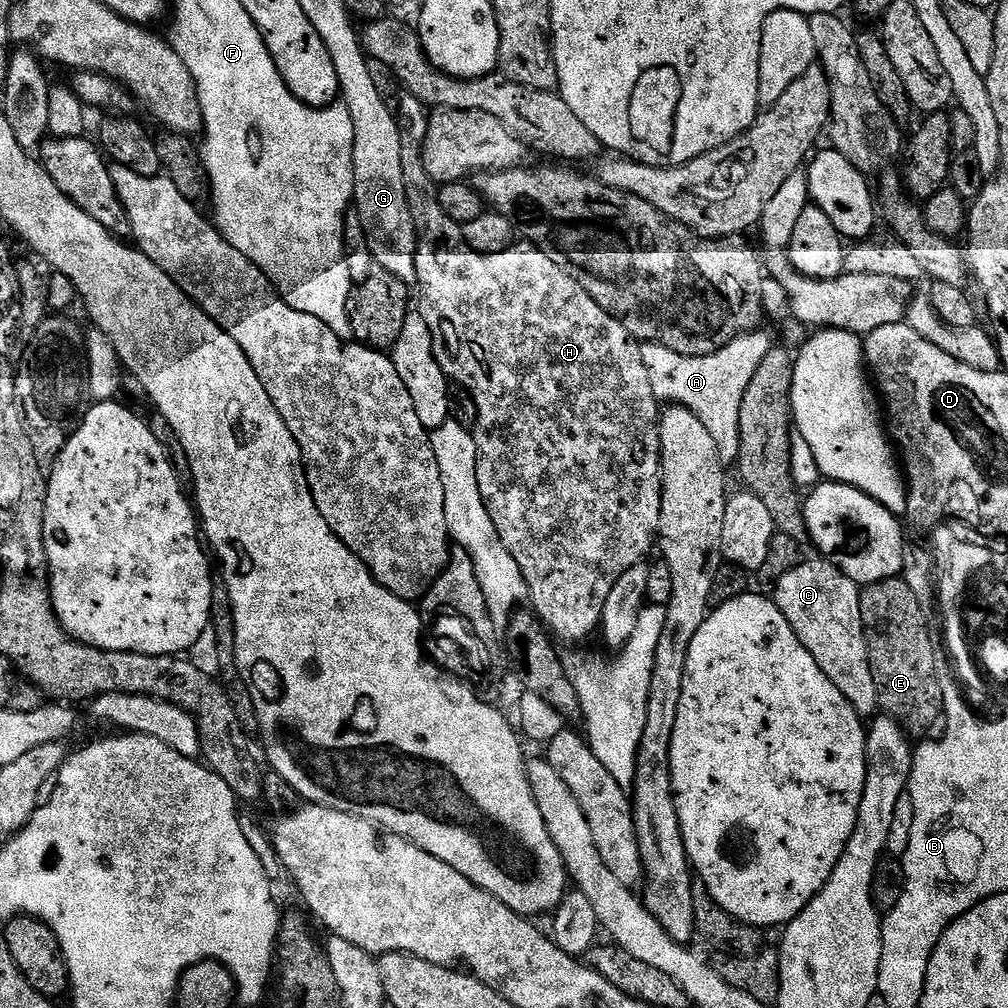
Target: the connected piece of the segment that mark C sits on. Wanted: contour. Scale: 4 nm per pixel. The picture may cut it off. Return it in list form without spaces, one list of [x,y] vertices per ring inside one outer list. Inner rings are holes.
[[[823,558],[805,559],[786,578],[776,583],[774,599],[778,610],[790,622],[794,634],[810,650],[814,662],[822,666],[822,674],[842,690],[846,702],[862,718],[877,715],[878,686],[874,686],[874,674],[868,657],[868,643],[860,609],[861,585],[855,584],[840,568]]]

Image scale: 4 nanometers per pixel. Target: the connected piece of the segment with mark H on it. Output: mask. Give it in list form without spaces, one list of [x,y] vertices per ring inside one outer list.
[[[404,94],[399,97],[398,103],[395,105],[396,122],[400,126],[400,137],[402,138],[402,178],[406,178],[406,190],[408,191],[408,201],[410,202],[410,210],[416,219],[417,233],[422,234],[416,250],[416,279],[415,283],[420,284],[420,305],[418,311],[422,318],[426,318],[426,326],[430,326],[430,334],[434,342],[434,358],[438,358],[438,366],[443,370],[445,376],[453,385],[461,384],[466,391],[472,395],[472,400],[476,403],[476,428],[474,427],[474,435],[476,437],[476,473],[478,474],[478,490],[484,499],[486,510],[490,514],[490,518],[494,522],[494,526],[498,530],[498,534],[502,538],[502,542],[506,546],[506,550],[510,550],[510,554],[514,558],[514,562],[518,562],[518,570],[522,570],[522,578],[528,587],[528,597],[531,607],[534,609],[540,621],[544,623],[544,627],[557,641],[560,640],[584,640],[593,631],[599,629],[600,619],[602,618],[602,610],[606,606],[606,598],[610,595],[610,590],[614,587],[614,582],[626,570],[634,566],[636,563],[642,563],[646,560],[647,552],[654,548],[658,540],[660,530],[660,511],[662,510],[662,486],[660,485],[660,417],[662,415],[661,401],[656,399],[654,389],[651,386],[650,376],[647,374],[646,365],[642,360],[640,353],[640,344],[632,339],[632,335],[626,330],[626,326],[622,326],[622,322],[618,322],[606,310],[602,310],[602,306],[598,306],[598,302],[594,302],[594,298],[590,298],[590,294],[584,288],[576,283],[575,279],[553,257],[543,252],[538,246],[533,246],[527,242],[517,243],[511,248],[502,250],[498,254],[486,254],[483,256],[481,252],[476,252],[467,246],[459,246],[460,248],[452,248],[456,244],[456,240],[452,235],[457,235],[457,225],[453,224],[450,217],[445,214],[440,205],[439,199],[433,193],[437,191],[437,184],[432,181],[430,174],[426,174],[426,166],[422,159],[422,150],[424,149],[424,139],[426,138],[426,130],[430,119],[429,109],[418,98]]]

